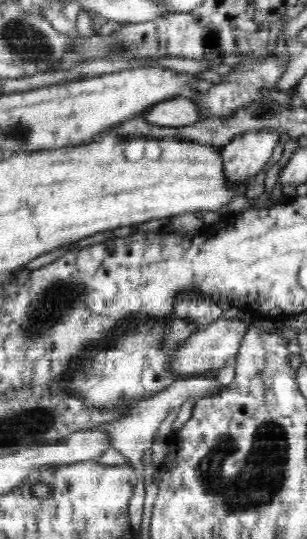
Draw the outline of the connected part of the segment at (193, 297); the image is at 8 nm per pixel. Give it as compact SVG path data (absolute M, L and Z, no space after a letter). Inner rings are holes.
M184 292L174 302L174 314L187 323L192 322L199 328L218 320L222 313L220 306L209 302L205 296L199 296L195 292Z

